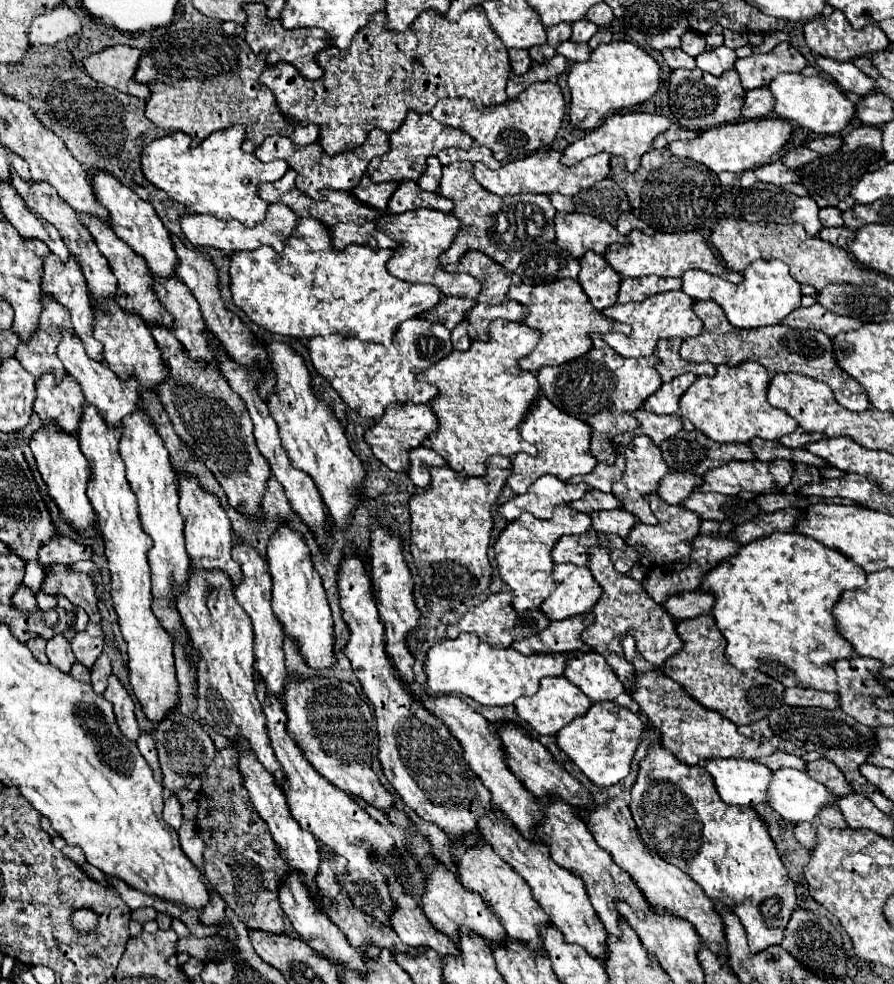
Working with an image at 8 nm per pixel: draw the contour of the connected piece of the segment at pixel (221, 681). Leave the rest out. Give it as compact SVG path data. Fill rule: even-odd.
M191 570L187 586L187 592L179 596L177 608L183 616L183 624L193 646L201 652L203 658L197 666L197 714L207 726L211 726L231 742L235 742L239 736L245 738L263 768L273 774L275 784L283 786L287 778L273 754L271 740L265 730L265 714L255 696L251 618L237 604L227 574L219 570Z

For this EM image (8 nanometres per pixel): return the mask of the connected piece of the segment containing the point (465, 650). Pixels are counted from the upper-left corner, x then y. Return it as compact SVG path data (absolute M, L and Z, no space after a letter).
M459 634L455 640L433 644L425 656L427 686L435 694L465 694L483 706L509 706L521 696L533 696L539 680L559 676L565 670L563 654L523 656L513 648L495 650L475 634Z

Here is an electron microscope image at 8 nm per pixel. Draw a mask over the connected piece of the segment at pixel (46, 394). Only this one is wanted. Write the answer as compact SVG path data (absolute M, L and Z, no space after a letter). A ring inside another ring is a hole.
M43 374L37 380L37 398L33 410L43 424L55 424L59 430L77 436L83 404L83 392L69 374L65 374L59 384L55 384L55 376L51 374Z

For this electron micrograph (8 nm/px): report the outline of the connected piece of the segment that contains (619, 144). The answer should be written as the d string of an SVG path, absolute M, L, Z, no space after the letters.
M629 112L629 114L613 114L609 118L605 118L605 122L585 134L581 140L573 142L571 146L565 148L563 156L561 156L561 162L565 166L575 166L579 164L583 158L589 158L593 154L599 154L599 152L607 152L611 156L623 156L625 158L625 166L629 172L635 172L635 168L639 166L639 160L645 152L651 150L651 144L653 144L653 138L661 132L665 132L669 128L669 120L661 114L643 114L643 112Z

